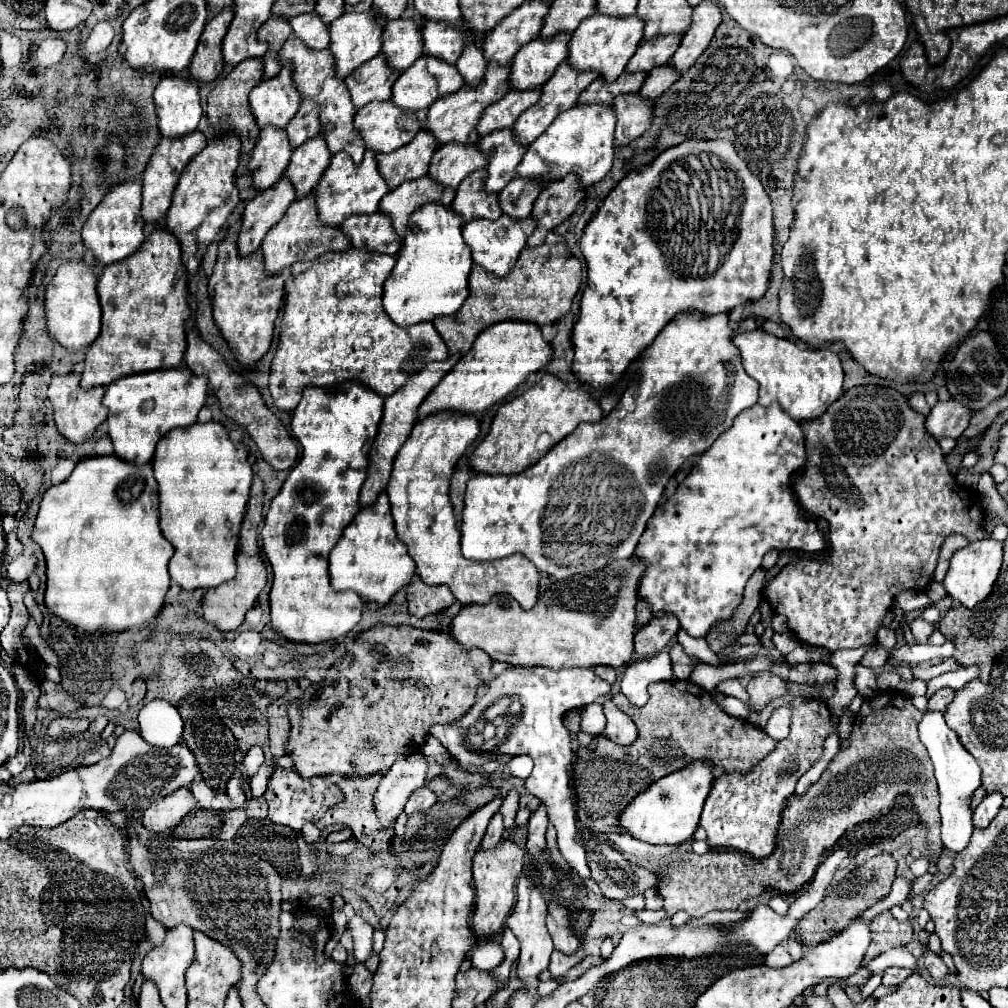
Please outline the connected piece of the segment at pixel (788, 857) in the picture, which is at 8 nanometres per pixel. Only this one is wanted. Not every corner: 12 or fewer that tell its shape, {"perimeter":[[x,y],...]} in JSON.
{"perimeter":[[909,697],[863,701],[853,733],[765,859],[683,855],[667,915],[737,909],[809,883],[851,827],[913,797],[939,853],[939,793]]}

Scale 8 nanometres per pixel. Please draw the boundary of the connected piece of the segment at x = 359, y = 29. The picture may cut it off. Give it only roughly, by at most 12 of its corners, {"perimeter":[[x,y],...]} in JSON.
{"perimeter":[[373,9],[329,25],[329,49],[345,79],[381,53],[387,21]]}

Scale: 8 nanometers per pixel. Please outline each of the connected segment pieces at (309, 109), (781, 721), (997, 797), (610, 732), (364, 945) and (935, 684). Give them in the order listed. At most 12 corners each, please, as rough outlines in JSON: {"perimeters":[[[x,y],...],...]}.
{"perimeters":[[[301,101],[285,127],[293,149],[321,129],[321,107]],[[791,707],[775,709],[763,731],[777,741],[789,735]],[[989,793],[973,811],[973,825],[985,829],[1001,809],[1003,795]],[[605,697],[605,735],[617,745],[637,739],[635,723]],[[359,915],[349,917],[347,931],[355,943],[355,961],[371,957],[373,927]],[[977,666],[941,674],[928,682],[930,698],[943,687],[958,690],[977,678]]]}

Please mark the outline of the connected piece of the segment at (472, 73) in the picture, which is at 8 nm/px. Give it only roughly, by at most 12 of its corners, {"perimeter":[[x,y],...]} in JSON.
{"perimeter":[[467,45],[457,69],[465,83],[481,83],[485,57],[477,45]]}

